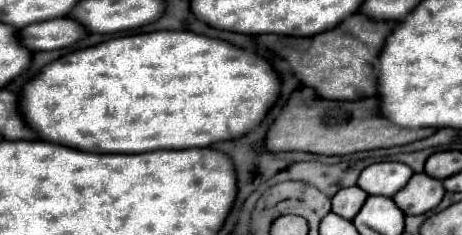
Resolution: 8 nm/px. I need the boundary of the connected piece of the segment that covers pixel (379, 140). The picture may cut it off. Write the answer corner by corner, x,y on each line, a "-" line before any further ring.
300,87
290,95
274,123
268,127
264,145
270,153
304,151
314,155
350,155
358,151
406,145
430,137
434,131
436,129
404,129
386,123
378,113
376,97
360,101
324,101
316,97
312,89

